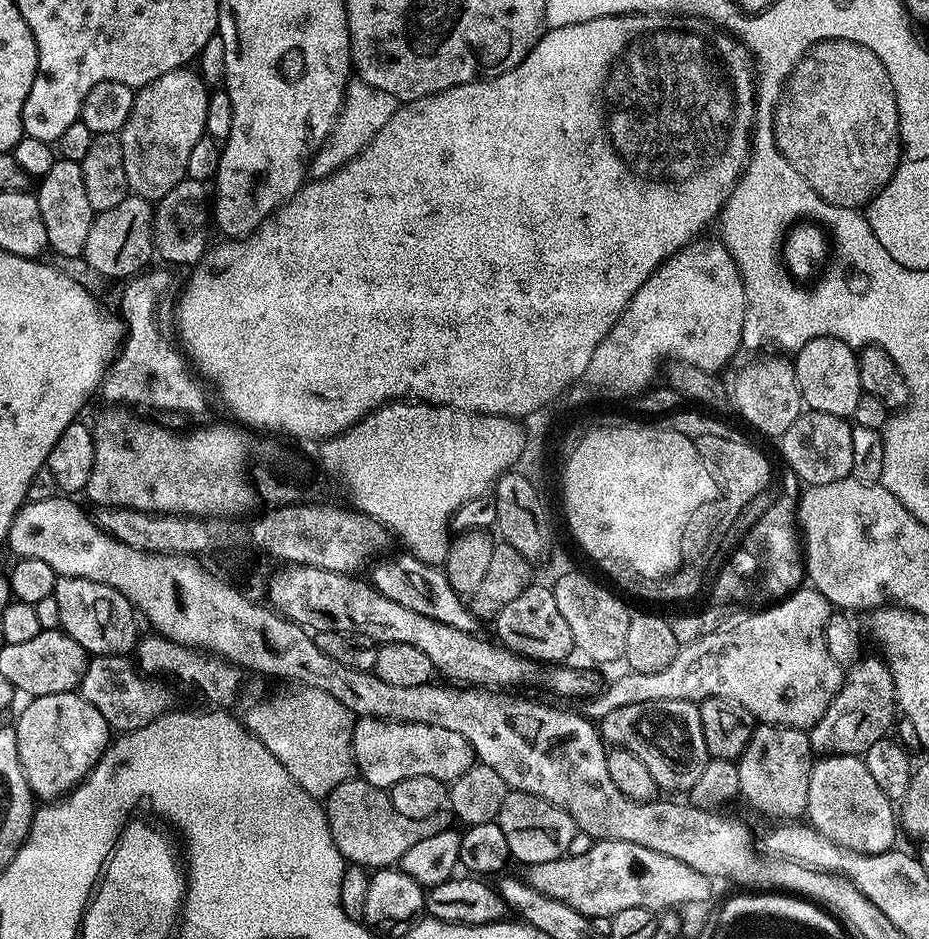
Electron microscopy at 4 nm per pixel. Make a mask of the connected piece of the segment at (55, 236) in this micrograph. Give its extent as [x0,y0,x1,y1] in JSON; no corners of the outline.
[34,159,94,257]

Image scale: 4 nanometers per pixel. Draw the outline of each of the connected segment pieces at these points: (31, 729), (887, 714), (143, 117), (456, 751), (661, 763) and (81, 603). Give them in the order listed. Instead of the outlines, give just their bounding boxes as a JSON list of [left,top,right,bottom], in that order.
[[14,691,110,802],[808,656,898,757],[118,67,208,201],[351,719,474,790],[598,700,709,793],[52,576,137,658]]

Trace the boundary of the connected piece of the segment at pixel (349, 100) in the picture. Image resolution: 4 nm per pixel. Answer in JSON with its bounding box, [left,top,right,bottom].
[311,79,398,180]

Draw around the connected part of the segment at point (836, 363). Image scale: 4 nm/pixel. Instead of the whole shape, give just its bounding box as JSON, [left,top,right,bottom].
[795,336,862,417]

